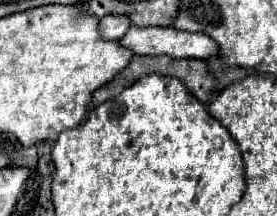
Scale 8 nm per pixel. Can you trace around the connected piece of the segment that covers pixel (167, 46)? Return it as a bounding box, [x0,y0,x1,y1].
[119,26,217,58]

